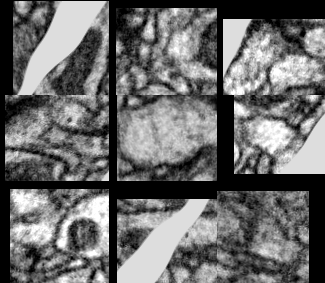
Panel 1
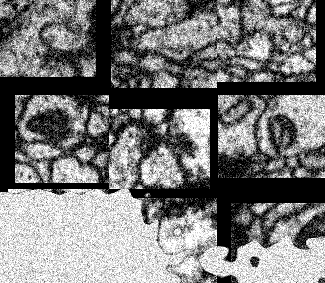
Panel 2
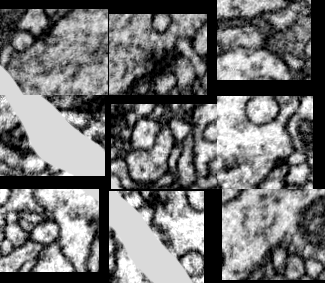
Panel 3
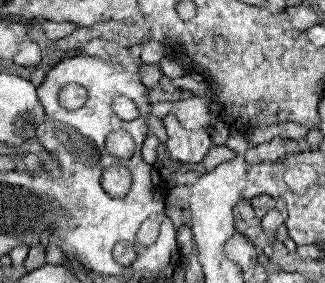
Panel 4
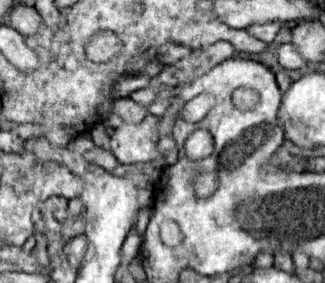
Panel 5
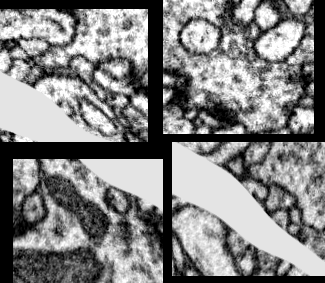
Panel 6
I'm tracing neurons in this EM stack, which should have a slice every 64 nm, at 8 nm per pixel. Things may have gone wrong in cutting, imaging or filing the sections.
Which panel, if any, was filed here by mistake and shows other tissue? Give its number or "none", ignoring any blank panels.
none

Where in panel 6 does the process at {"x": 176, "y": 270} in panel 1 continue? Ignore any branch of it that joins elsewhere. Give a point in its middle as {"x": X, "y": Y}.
{"x": 120, "y": 69}

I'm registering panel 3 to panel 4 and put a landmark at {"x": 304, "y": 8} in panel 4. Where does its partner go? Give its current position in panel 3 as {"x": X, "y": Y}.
{"x": 41, "y": 15}

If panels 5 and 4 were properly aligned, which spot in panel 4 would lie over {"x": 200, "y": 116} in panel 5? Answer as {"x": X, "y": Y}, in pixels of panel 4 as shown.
{"x": 119, "y": 115}

